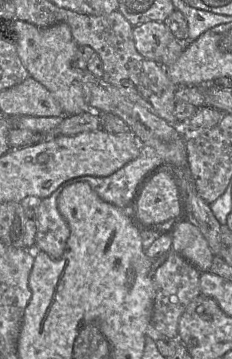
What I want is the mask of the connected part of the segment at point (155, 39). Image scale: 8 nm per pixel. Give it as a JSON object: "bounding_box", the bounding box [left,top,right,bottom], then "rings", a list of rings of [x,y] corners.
{"bounding_box":[133,21,176,63],"rings":[[[149,21],[133,27],[136,50],[145,58],[160,63],[160,59],[172,41],[176,40],[164,22]]]}

